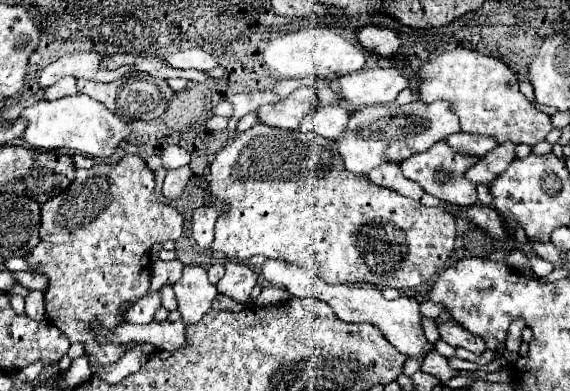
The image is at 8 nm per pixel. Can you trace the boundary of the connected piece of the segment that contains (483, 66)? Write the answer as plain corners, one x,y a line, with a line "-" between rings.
456,47
434,61
424,63
424,67
414,75
412,89
416,91
416,101
434,103
448,101
450,111
458,115
464,133
478,133
494,137
496,143
512,141
536,145
552,131
550,117
530,105
530,101
518,89
516,73
496,57
486,57
478,51

